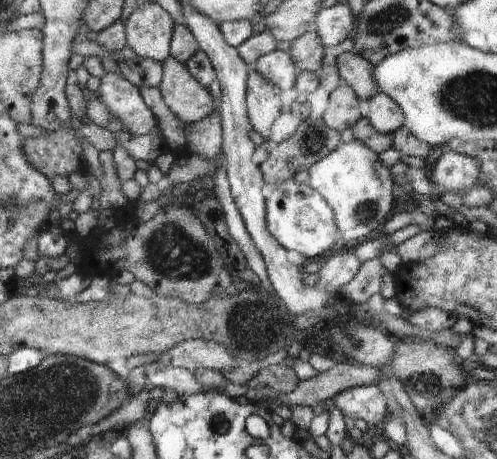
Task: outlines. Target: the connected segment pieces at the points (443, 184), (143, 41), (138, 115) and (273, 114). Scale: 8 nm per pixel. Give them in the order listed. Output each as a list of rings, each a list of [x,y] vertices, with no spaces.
[[[446,149],[427,173],[441,191],[458,192],[476,185],[481,174],[481,163],[476,158]]]
[[[157,1],[140,3],[126,28],[129,46],[137,55],[164,63],[173,56],[177,20]]]
[[[107,72],[97,96],[108,104],[112,114],[122,120],[132,135],[162,133],[162,126],[154,110],[146,104],[142,90],[124,75]]]
[[[250,68],[245,104],[251,126],[262,138],[268,140],[272,134],[272,124],[282,108],[280,87]]]

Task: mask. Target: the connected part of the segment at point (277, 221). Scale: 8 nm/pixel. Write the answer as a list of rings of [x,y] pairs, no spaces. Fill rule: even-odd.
[[[290,179],[277,185],[278,188],[266,199],[266,226],[268,226],[270,236],[276,238],[276,242],[280,242],[288,253],[298,252],[298,254],[302,254],[306,258],[322,256],[326,250],[330,250],[340,240],[341,230],[337,226],[333,208],[321,194],[318,194],[317,190],[314,190],[312,186],[308,186],[306,183],[300,184],[294,179]]]

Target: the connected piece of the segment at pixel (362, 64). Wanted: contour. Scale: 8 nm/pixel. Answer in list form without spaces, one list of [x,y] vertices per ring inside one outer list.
[[[344,52],[338,55],[336,64],[342,81],[354,90],[361,102],[366,102],[379,93],[374,80],[374,66],[360,54]]]

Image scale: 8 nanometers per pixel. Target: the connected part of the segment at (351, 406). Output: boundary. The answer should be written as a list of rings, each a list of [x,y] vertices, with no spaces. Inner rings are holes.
[[[376,385],[348,388],[336,394],[325,406],[336,407],[343,416],[360,418],[368,425],[380,424],[390,414],[386,396]]]

